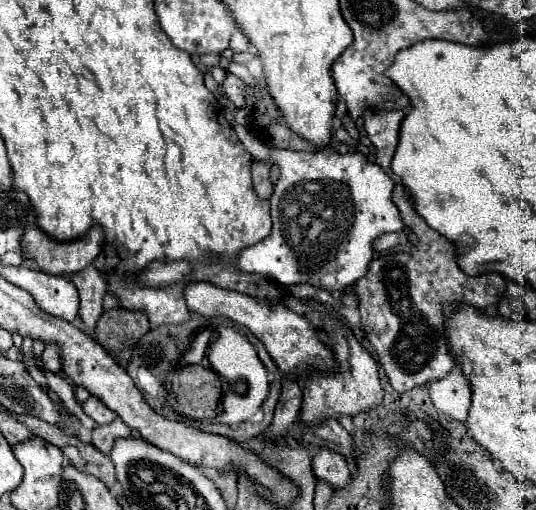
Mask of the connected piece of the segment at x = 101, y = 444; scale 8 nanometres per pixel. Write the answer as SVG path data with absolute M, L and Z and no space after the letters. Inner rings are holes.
M116 418L116 420L114 420L112 424L108 424L108 426L98 426L98 428L92 432L90 444L92 444L96 450L100 450L102 454L110 454L112 442L114 442L118 436L124 436L124 438L130 436L130 428L128 428L120 418Z

